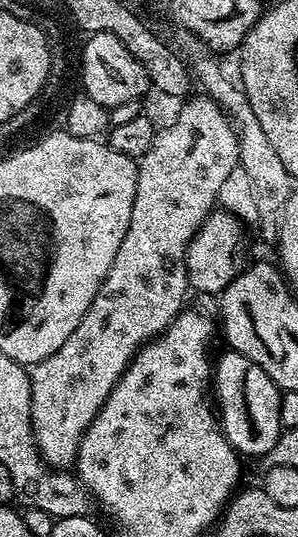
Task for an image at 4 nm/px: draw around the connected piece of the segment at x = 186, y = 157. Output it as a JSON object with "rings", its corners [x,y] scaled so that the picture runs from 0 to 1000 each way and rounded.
{"rings":[[[695,177],[671,179],[638,179],[617,190],[624,196],[597,207],[594,220],[557,240],[550,236],[530,238],[507,274],[493,274],[487,287],[460,300],[460,346],[453,348],[453,378],[440,385],[440,415],[426,415],[426,438],[413,438],[413,453],[399,453],[399,467],[386,467],[386,490],[372,490],[372,505],[359,505],[359,520],[346,520],[319,557],[305,557],[305,572],[292,572],[292,587],[279,587],[265,609],[252,609],[252,616],[238,616],[225,639],[211,639],[211,646],[198,646],[198,654],[185,654],[185,661],[158,661],[158,669],[144,669],[128,680],[107,682],[111,816],[161,872],[218,877],[255,860],[258,836],[268,832],[282,806],[319,780],[326,767],[346,758],[346,750],[372,736],[386,713],[399,713],[399,706],[419,696],[419,687],[446,674],[453,659],[490,635],[540,626],[564,605],[594,590],[594,585],[611,581],[617,568],[607,566],[621,561],[621,546],[638,544],[634,514],[621,503],[621,469],[634,458],[634,449],[661,434],[671,419],[688,413],[688,406],[701,402],[718,384],[732,380],[748,341],[762,341],[762,326],[775,326],[775,318],[799,313],[802,307],[802,259],[782,227],[772,225],[768,216],[755,212],[752,203],[728,190],[708,186]]]}

